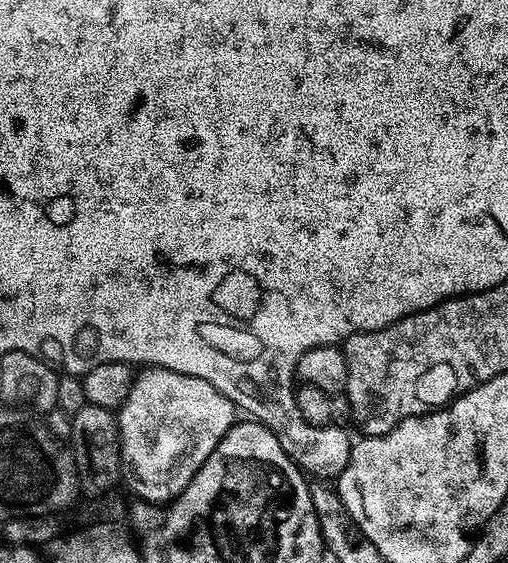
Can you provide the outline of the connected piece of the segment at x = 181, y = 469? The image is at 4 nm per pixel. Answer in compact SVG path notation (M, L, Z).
M147 366L136 375L129 398L117 409L117 419L126 471L139 479L146 503L166 506L183 493L197 470L201 470L205 458L217 450L217 442L237 422L237 409L205 378Z

